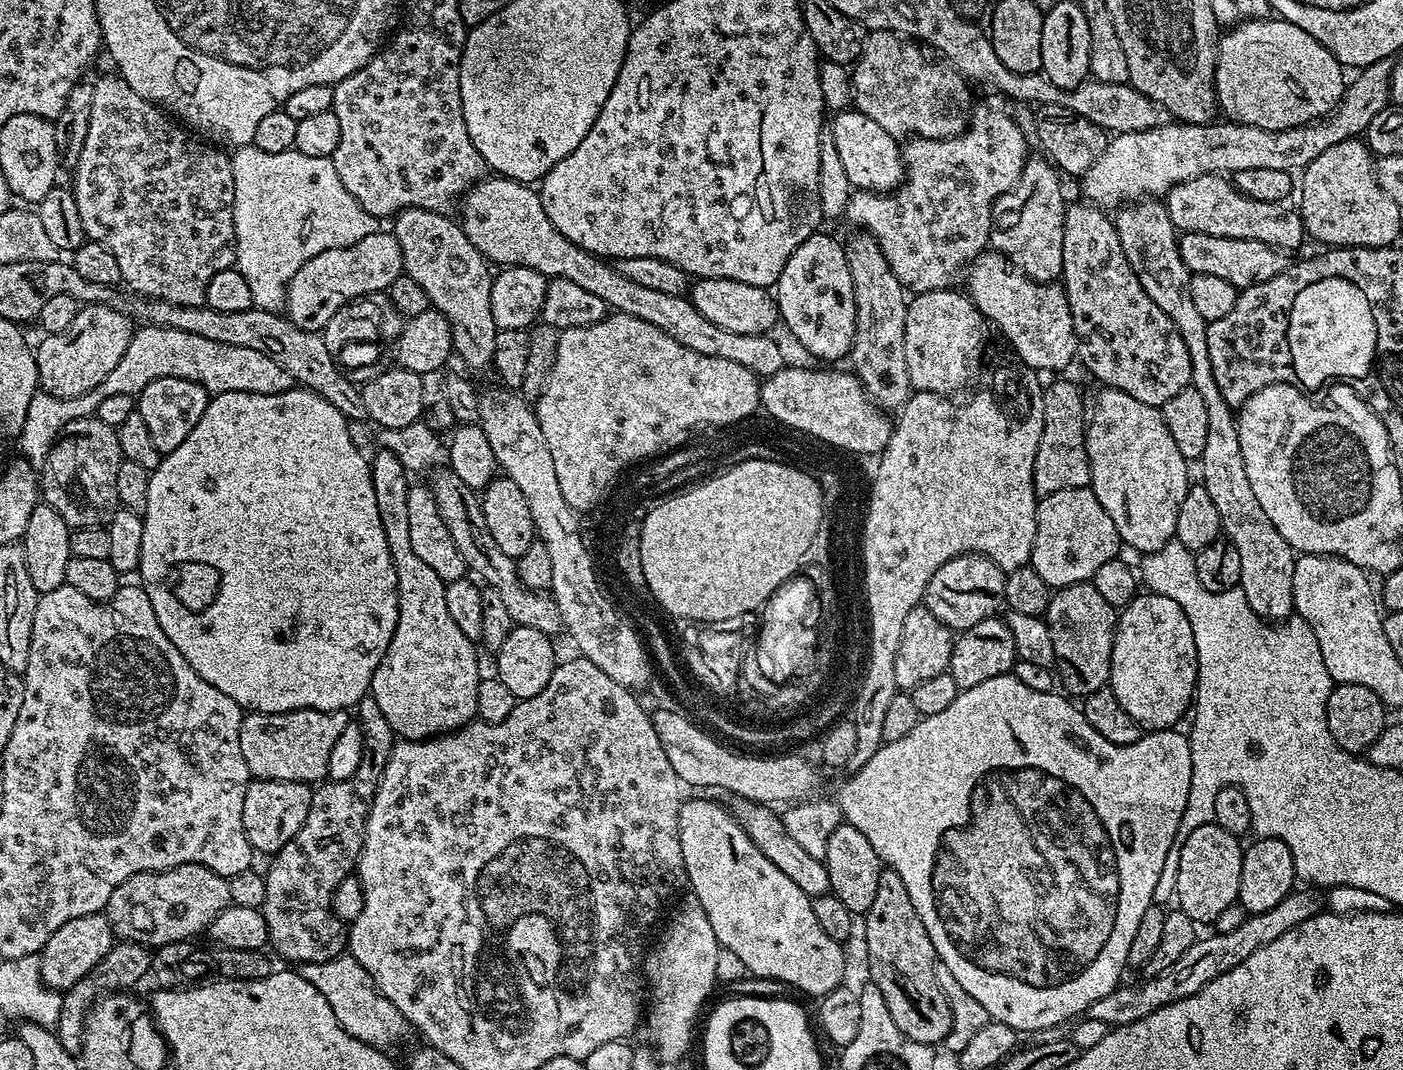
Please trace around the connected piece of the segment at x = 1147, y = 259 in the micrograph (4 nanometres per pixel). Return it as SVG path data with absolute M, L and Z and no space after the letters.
M1156 198L1123 205L1115 213L1114 223L1122 254L1126 254L1130 270L1134 270L1138 282L1142 282L1142 290L1146 290L1146 294L1150 294L1150 302L1154 302L1154 306L1158 306L1158 310L1162 310L1162 314L1174 322L1178 334L1182 334L1182 342L1186 342L1186 354L1190 354L1192 371L1190 387L1198 390L1206 402L1208 432L1206 450L1202 450L1198 461L1199 479L1218 510L1221 533L1234 546L1234 550L1238 550L1238 558L1242 561L1239 588L1246 594L1246 602L1265 622L1283 622L1294 612L1292 587L1296 556L1286 538L1278 534L1274 522L1270 522L1266 510L1262 510L1250 486L1246 461L1242 458L1242 442L1238 438L1238 416L1226 398L1222 398L1218 382L1214 382L1210 346L1206 342L1209 321L1198 314L1190 299L1193 273L1189 272L1186 262L1182 262L1178 229L1170 222L1167 207Z

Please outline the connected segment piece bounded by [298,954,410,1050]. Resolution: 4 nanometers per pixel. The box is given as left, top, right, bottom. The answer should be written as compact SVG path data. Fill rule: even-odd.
M341 954L335 956L333 960L327 960L321 964L301 964L298 968L302 978L306 978L306 982L310 982L310 986L314 986L322 993L322 998L326 998L326 1002L330 1002L330 1010L334 1010L334 1016L338 1018L338 1022L351 1036L358 1038L381 1050L392 1050L392 1047L403 1038L407 1032L410 1032L408 1019L398 1010L398 1006L394 1002L390 1002L390 998L380 995L380 989L377 988L372 976L367 970L352 957L351 954Z

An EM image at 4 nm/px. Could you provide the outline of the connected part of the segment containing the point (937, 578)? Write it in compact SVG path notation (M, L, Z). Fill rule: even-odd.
M965 554L948 560L930 578L924 591L923 607L930 609L946 627L963 630L983 620L991 620L1004 604L1004 577L1006 573L987 556Z

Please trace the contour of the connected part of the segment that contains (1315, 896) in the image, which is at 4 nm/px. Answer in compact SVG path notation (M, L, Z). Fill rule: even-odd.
M1312 886L1300 887L1288 892L1286 898L1278 902L1278 906L1273 906L1265 912L1245 915L1242 926L1225 932L1213 931L1212 936L1206 937L1205 940L1204 937L1197 939L1196 943L1190 946L1190 950L1186 950L1186 954L1182 954L1182 958L1174 962L1174 966L1162 970L1162 974L1157 976L1148 976L1145 984L1125 983L1123 986L1117 986L1113 992L1106 994L1106 998L1098 998L1098 1002L1088 1007L1086 1015L1098 1018L1098 1022L1106 1022L1110 1026L1129 1024L1141 1020L1146 1014L1152 1014L1154 1010L1170 1002L1176 1002L1202 990L1206 982L1218 978L1218 974L1229 972L1231 968L1238 966L1238 962L1250 958L1254 950L1261 951L1262 946L1270 946L1274 938L1282 938L1286 930L1294 930L1294 926L1306 922L1306 918L1316 916L1322 911L1326 904L1325 893Z

